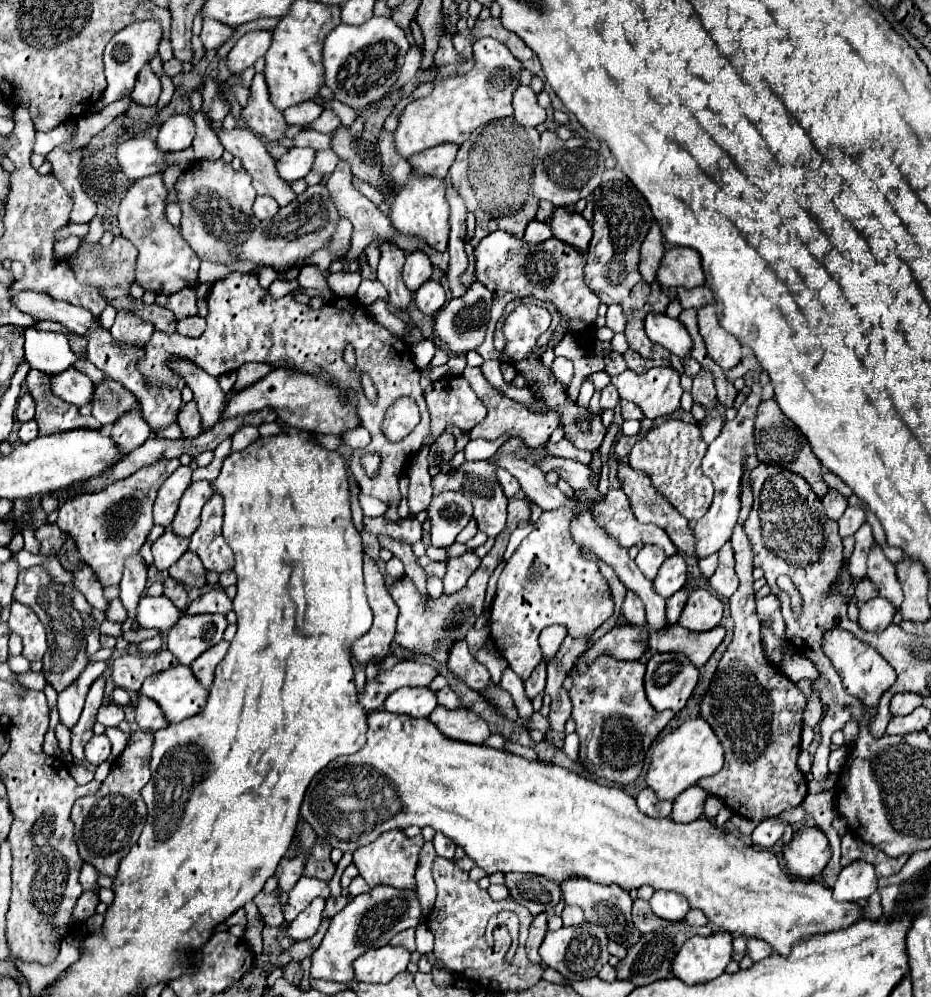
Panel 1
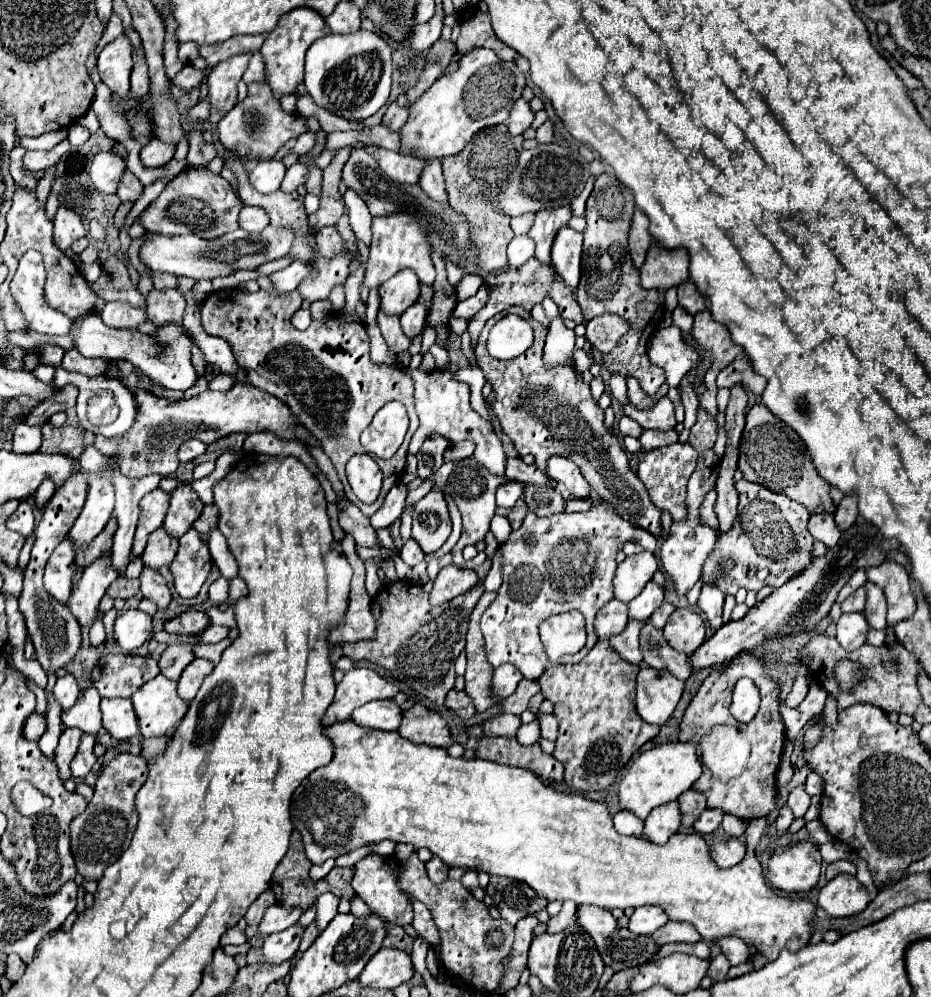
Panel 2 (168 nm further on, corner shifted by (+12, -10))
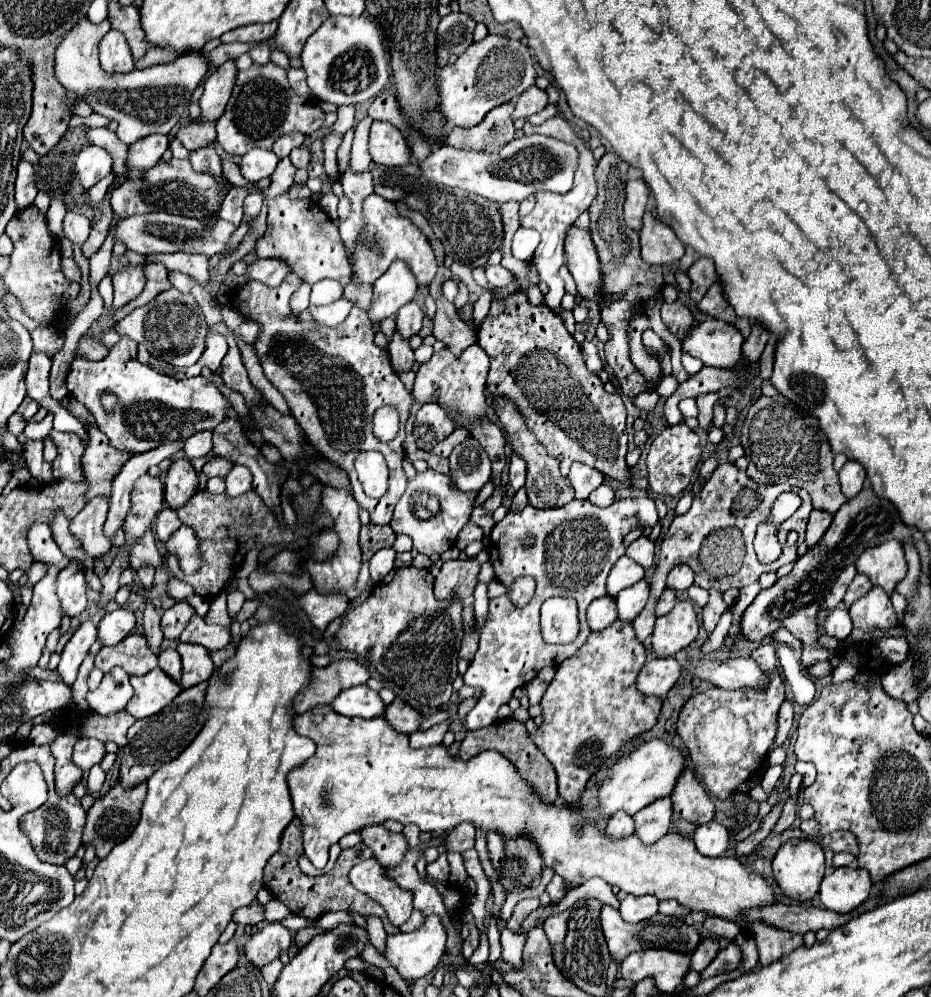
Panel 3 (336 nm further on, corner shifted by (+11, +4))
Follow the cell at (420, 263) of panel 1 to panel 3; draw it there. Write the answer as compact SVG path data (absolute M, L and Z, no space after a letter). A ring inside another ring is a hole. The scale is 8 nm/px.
M399 260L373 284L373 300L369 308L371 322L381 322L395 316L403 304L413 300L415 292L417 282L413 280L409 268L405 268L405 264Z

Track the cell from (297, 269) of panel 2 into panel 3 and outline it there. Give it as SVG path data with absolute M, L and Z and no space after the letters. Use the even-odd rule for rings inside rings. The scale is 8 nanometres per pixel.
M255 260L247 264L247 276L249 280L263 282L267 286L277 286L285 278L289 268L281 264L281 260Z

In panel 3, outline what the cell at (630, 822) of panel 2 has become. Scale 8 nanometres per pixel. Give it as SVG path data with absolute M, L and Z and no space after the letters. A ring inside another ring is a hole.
M617 812L617 816L611 816L609 822L607 822L607 828L605 828L605 834L611 838L611 840L619 840L619 838L625 838L625 836L631 836L633 834L633 818L625 812Z

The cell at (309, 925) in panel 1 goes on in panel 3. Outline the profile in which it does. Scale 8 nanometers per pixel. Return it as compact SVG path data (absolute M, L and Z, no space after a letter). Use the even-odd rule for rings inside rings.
M273 922L273 924L265 924L263 930L247 938L243 946L243 956L247 958L249 964L261 968L271 960L279 958L279 954L289 950L291 944L293 944L291 932L279 922Z

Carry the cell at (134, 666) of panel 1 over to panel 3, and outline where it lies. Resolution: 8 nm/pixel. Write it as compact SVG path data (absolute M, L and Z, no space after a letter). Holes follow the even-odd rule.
M133 632L121 644L113 648L101 648L95 656L95 666L101 672L109 672L111 668L121 666L129 676L133 676L153 670L157 666L157 656L153 656L149 650L145 636Z

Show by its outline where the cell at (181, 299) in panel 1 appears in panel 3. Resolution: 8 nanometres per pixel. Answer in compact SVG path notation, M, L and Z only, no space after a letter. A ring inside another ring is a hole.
M147 264L145 266L145 276L147 276L147 284L145 284L143 292L137 298L133 298L131 302L127 302L125 306L121 306L121 308L115 310L115 318L117 320L125 318L125 314L129 314L133 308L147 304L157 294L161 294L161 292L165 292L165 290L171 288L171 282L167 278L167 268L163 264Z

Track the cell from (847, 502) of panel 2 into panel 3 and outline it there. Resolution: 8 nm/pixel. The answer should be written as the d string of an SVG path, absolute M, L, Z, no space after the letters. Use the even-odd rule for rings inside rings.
M849 460L841 470L839 470L839 480L841 480L841 490L847 498L857 496L857 492L861 492L861 488L865 486L865 478L867 472L859 462Z

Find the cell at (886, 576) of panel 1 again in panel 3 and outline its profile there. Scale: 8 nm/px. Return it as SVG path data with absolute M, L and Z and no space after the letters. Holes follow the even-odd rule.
M871 588L869 594L865 594L861 600L857 600L849 608L849 616L853 622L853 630L849 634L847 646L857 644L857 642L867 642L869 632L873 630L891 630L897 626L897 614L891 606L891 600L881 588Z

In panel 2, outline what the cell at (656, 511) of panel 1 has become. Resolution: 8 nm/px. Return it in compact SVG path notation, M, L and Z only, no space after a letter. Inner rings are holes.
M512 306L490 318L476 346L476 358L478 364L486 376L494 384L496 390L496 402L494 412L500 420L502 430L510 436L520 456L532 454L536 458L536 466L544 470L546 460L550 456L568 456L572 462L576 462L582 470L582 476L588 480L588 484L600 494L600 498L614 506L614 510L620 514L622 520L630 522L636 528L648 530L652 536L660 538L662 524L660 524L660 510L652 506L652 500L646 494L644 484L636 478L632 472L628 458L618 442L618 438L604 428L604 412L590 396L590 386L576 378L574 366L566 366L564 370L544 370L542 362L542 348L548 328L536 322L530 312L526 312L520 306ZM507 314L520 314L526 318L534 328L534 344L526 350L526 354L520 354L512 360L496 360L486 352L488 333L498 318Z

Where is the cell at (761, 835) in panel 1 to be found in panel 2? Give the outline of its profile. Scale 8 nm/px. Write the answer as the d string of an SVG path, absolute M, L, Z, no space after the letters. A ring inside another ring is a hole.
M730 838L728 842L718 842L712 846L712 858L720 868L730 868L742 862L746 856L746 844L738 838Z

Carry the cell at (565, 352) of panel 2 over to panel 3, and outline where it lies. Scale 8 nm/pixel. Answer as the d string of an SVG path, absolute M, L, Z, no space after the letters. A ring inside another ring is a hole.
M555 116L555 118L549 118L547 122L543 122L541 126L533 126L529 122L525 122L523 126L523 132L525 134L545 134L545 136L551 136L551 138L557 138L557 140L563 140L567 144L575 144L577 152L579 152L579 166L577 166L577 172L575 172L575 182L573 182L573 188L567 192L567 194L555 194L555 192L537 192L537 204L535 208L525 216L521 218L521 226L525 228L533 228L541 234L541 242L533 254L533 262L537 266L537 272L541 276L541 280L545 280L549 284L549 292L545 294L545 304L549 308L553 308L553 312L561 314L561 298L565 294L565 288L563 288L563 280L559 278L559 268L565 264L565 250L563 250L563 244L565 244L565 236L567 236L567 230L573 226L573 222L579 218L581 212L589 210L591 202L595 200L597 196L597 182L595 182L595 176L593 176L593 168L595 168L595 158L593 158L593 152L585 146L585 142L575 134L575 130L571 128L571 124L567 120L563 120L561 116Z

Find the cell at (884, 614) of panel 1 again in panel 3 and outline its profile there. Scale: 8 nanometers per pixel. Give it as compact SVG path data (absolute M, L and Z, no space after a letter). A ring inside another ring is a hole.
M835 608L827 616L827 620L823 624L823 630L825 630L827 636L833 636L837 640L845 640L849 636L849 632L853 630L851 620L849 620L849 612L847 610L841 610L841 608Z

